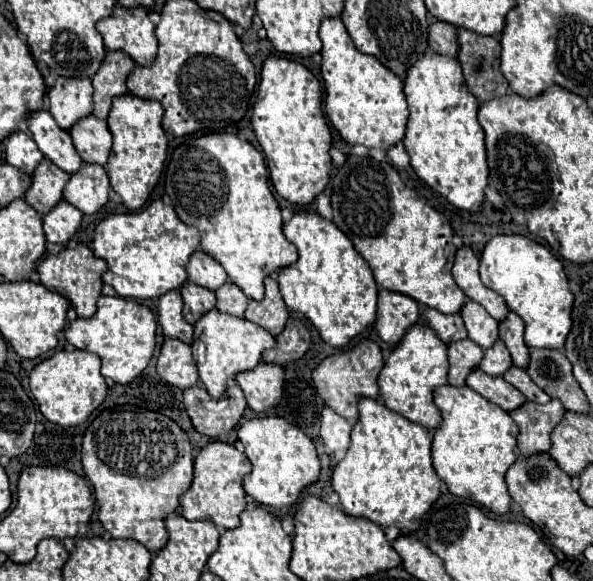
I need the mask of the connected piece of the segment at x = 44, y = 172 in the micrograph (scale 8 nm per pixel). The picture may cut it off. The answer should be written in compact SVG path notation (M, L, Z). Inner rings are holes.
M44 158L32 176L32 186L30 192L26 192L24 200L38 214L44 216L46 212L50 212L50 208L54 208L54 204L58 204L64 198L62 192L68 178L70 174L62 172L58 166L50 164L50 160Z

